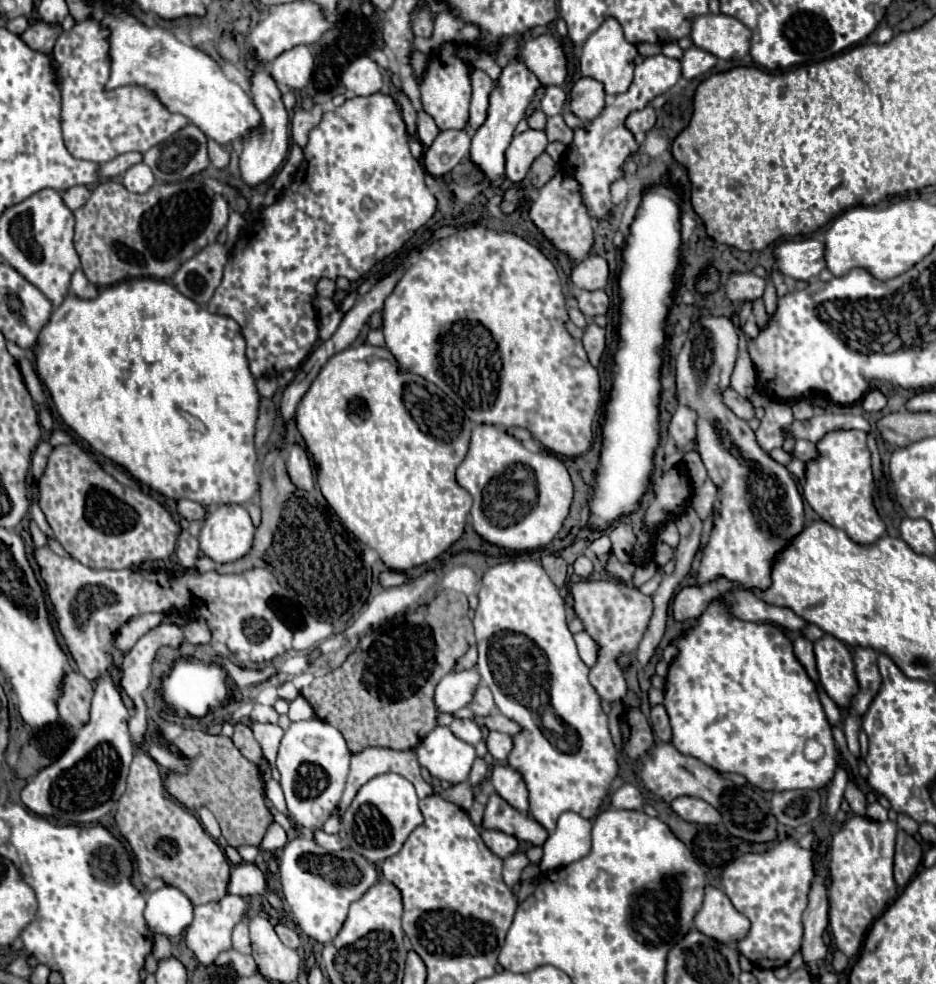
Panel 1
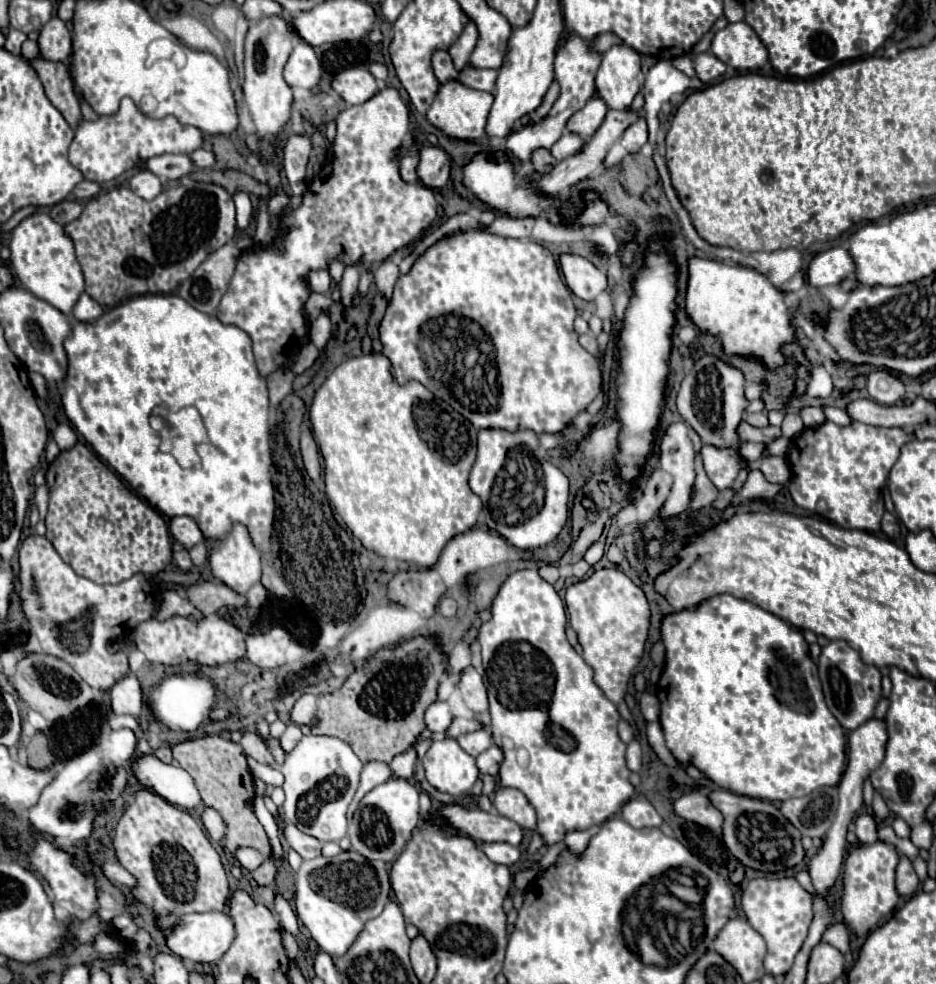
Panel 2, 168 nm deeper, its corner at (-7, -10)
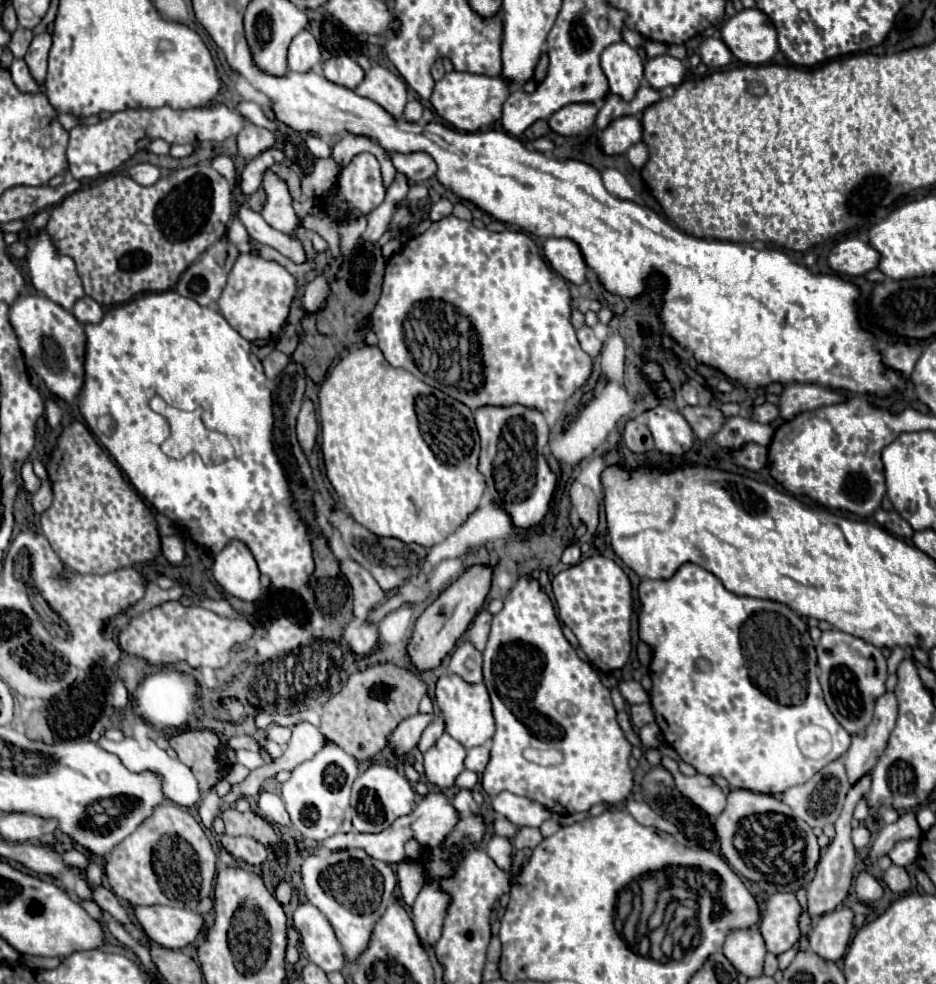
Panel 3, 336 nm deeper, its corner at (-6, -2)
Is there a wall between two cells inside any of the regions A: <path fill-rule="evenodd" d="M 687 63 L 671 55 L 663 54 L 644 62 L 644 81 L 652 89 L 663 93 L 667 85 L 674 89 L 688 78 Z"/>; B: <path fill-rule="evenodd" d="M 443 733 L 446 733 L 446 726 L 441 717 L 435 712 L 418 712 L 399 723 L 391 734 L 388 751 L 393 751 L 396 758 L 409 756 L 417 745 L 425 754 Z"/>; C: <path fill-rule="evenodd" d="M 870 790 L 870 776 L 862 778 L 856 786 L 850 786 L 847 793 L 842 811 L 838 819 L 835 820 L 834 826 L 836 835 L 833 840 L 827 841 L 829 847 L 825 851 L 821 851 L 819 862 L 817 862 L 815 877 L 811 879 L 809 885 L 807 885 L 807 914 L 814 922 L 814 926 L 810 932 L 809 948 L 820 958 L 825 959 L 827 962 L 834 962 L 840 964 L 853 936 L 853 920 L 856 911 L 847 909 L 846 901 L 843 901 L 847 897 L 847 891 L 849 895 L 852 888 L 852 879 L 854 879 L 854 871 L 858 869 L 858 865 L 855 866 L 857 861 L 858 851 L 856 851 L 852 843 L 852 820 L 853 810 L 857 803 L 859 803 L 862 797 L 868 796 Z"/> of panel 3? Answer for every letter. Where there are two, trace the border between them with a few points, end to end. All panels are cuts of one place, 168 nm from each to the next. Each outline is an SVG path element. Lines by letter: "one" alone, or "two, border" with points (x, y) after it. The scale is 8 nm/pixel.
A: one
B: two, border (436, 716), (422, 732), (418, 745)
C: two, border (845, 904), (823, 913), (814, 922)

